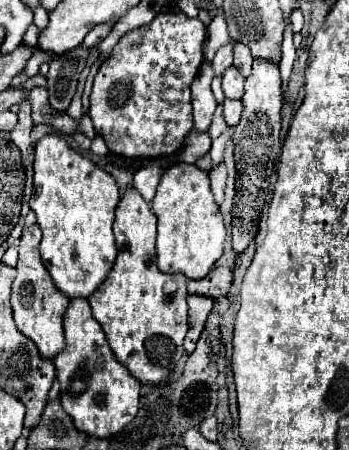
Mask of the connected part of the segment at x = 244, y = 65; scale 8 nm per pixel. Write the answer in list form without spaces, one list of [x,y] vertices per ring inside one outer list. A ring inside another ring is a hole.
[[[235,43],[235,63],[233,65],[241,71],[243,77],[249,77],[251,63],[253,63],[253,57],[251,57],[249,47],[245,47],[243,43]]]

